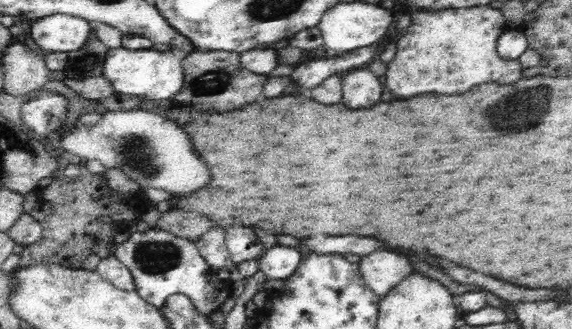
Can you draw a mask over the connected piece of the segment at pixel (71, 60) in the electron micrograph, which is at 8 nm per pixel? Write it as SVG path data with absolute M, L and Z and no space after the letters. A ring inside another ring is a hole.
M93 24L86 43L76 51L67 52L68 63L63 69L67 79L84 80L103 76L103 61L108 48L95 36Z

